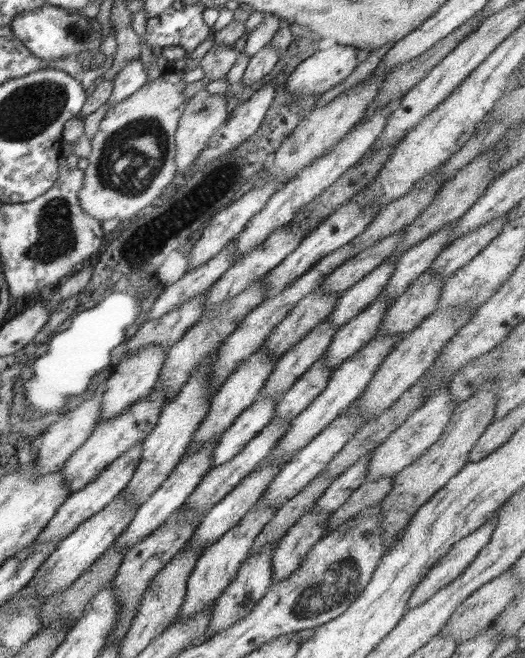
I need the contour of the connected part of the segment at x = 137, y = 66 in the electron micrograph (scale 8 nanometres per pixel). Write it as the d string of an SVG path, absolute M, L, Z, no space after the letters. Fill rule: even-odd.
M138 59L128 63L126 67L118 72L113 80L113 91L108 100L110 107L122 102L145 85L148 81L148 75L145 70L146 65Z

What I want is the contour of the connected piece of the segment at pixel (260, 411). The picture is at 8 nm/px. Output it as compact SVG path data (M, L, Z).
M260 398L236 418L232 426L219 436L210 469L228 463L240 454L246 444L272 422L278 400L279 398Z

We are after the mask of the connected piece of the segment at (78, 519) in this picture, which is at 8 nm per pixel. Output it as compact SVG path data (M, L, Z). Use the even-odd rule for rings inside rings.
M139 442L137 446L128 450L122 457L114 460L108 466L108 469L104 470L104 473L98 475L98 479L94 480L94 483L90 483L90 485L86 485L86 487L76 491L76 493L70 494L69 498L58 508L58 512L51 518L48 526L36 538L36 545L60 543L66 535L78 529L88 518L92 518L94 514L102 512L130 483L130 479L134 476L136 467L138 467L140 462L141 450L142 443Z

